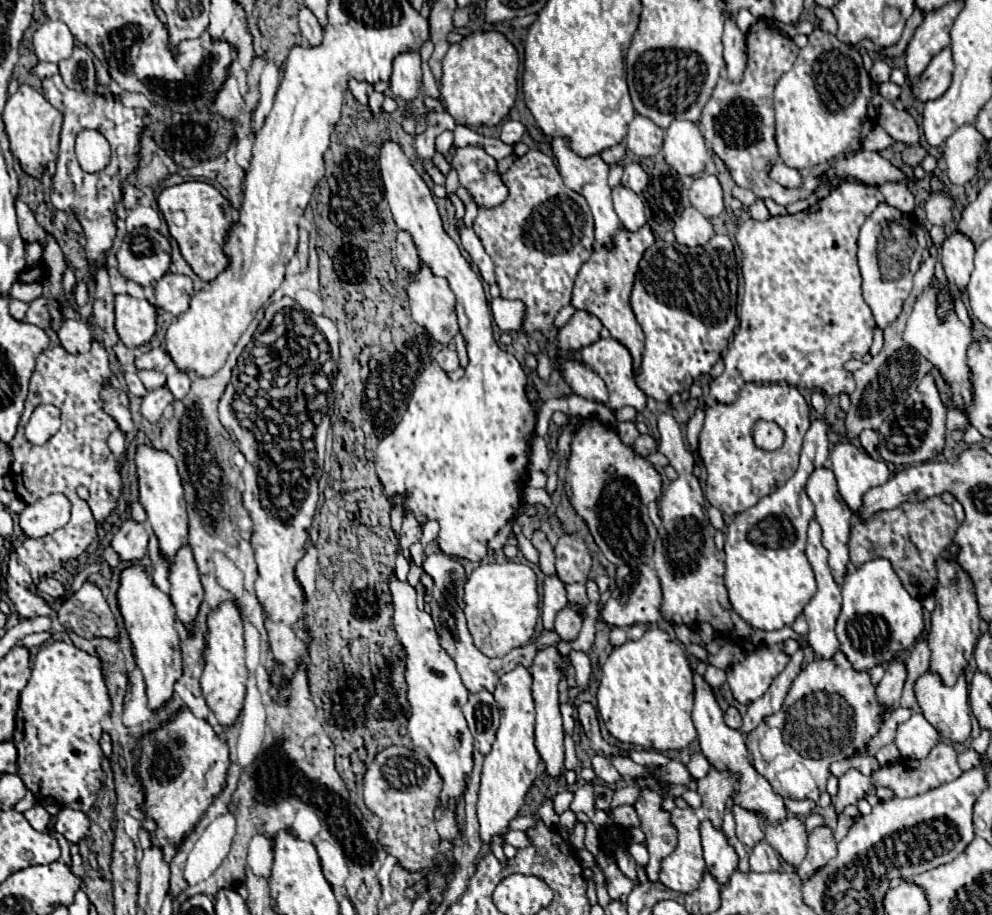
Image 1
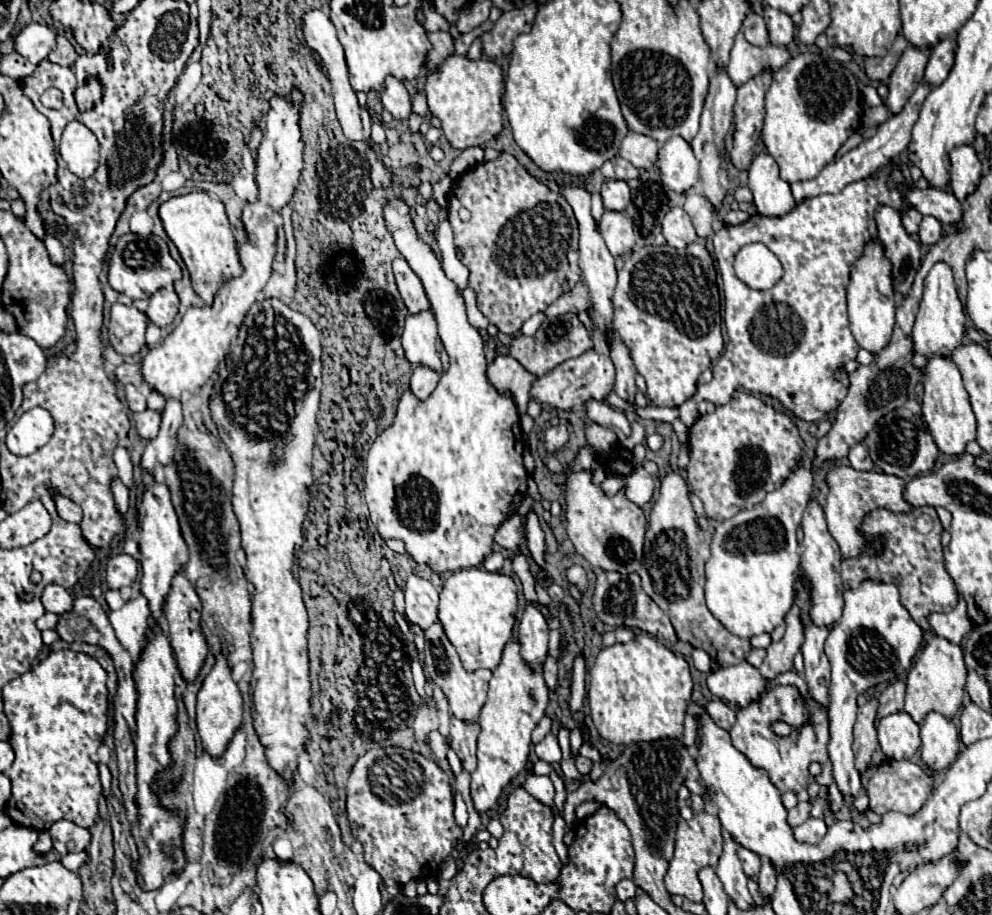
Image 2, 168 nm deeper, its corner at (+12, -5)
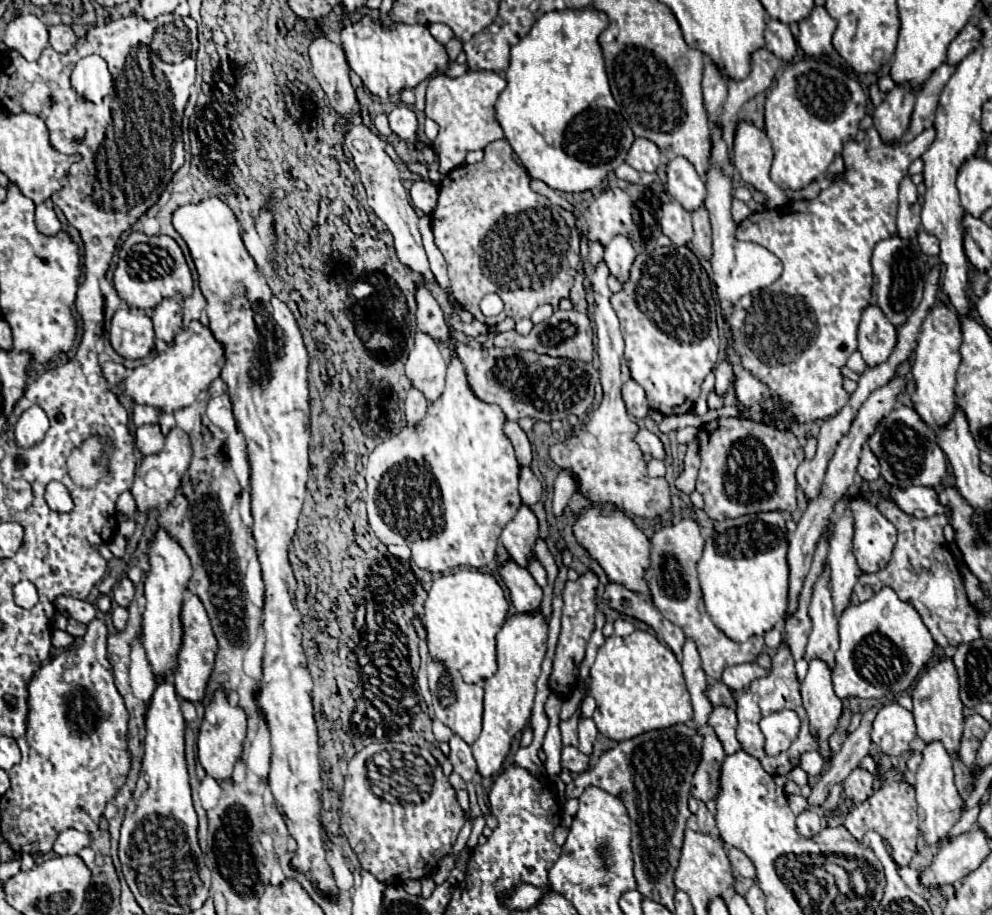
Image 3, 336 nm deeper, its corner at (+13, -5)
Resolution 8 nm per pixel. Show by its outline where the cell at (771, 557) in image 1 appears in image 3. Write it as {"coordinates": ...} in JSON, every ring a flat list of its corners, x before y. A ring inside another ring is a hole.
{"coordinates":[[758,512,734,520,714,522,714,534,706,538,704,554,698,562,698,578,704,594,706,610,712,622,734,642,746,642,750,636,764,636,772,630,788,610,788,530,784,512]]}

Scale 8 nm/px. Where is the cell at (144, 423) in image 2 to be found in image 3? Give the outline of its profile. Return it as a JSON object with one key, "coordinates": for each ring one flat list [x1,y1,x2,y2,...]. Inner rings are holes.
{"coordinates":[[144,424,136,430,136,446,144,456,156,454,158,450,162,450,162,442,164,442,164,436,158,424]]}

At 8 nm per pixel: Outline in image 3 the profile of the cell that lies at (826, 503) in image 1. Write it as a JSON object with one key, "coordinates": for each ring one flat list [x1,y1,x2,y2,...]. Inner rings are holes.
{"coordinates":[[826,564,818,580,814,582,812,602,808,608,812,620,812,632,808,636,806,656,822,658,830,668,834,666,834,654,838,650,838,616,832,602,830,566]]}

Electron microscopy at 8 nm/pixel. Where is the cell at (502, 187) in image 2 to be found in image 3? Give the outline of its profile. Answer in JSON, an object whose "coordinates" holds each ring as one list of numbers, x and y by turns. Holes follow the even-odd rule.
{"coordinates":[[506,140,492,142,490,146,484,148,484,160,482,160,482,162,464,164,464,166,454,168,450,174,446,174,446,176,442,178,442,182,440,182,438,206,436,206,434,212,432,212,434,242,436,242,436,246,440,248,440,252,444,254,444,258,446,258,446,262,448,262,448,276,450,276,452,292,454,292,454,296,456,296,456,300,458,300,458,304,460,304,462,308,466,308,468,312,472,312,476,320,480,320,480,322,484,322,484,324,488,324,488,326,494,326,494,324,502,322,502,320,508,318,508,316,510,316,514,322,518,322,518,320,522,320,522,318,528,318,528,316,532,316,532,312,534,312,540,304,552,304,552,306,556,308,562,298,568,298,568,296,570,296,570,288,572,288,572,284,574,284,574,276,576,276,576,268,578,268,578,260,580,260,580,256,578,256,578,242,580,242,580,238,578,238,576,220,574,220,572,212,564,210,564,208,558,206,558,204,552,204,546,196,534,192,534,190,530,188,530,184,528,184,526,174,518,168,518,164,512,162,510,152,512,152,512,148,510,148,510,144,508,144],[490,292,494,292,494,294,498,294,498,296,502,298,504,310,502,310,502,314,498,314,498,316,486,318,486,316,482,316,478,304,480,304,480,300,482,300,486,294,490,294]]}

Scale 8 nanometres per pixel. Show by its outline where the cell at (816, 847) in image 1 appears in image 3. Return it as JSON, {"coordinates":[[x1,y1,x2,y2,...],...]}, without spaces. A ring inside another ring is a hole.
{"coordinates":[[804,810,798,818,796,818,796,828,798,828,798,834,802,834,804,838,810,838,810,836,816,836,822,826,820,826,820,816,814,812,814,810]]}

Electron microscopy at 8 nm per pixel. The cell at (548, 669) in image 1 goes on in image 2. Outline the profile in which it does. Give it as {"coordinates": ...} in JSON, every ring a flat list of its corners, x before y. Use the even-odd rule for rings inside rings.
{"coordinates":[[529,602,523,610,523,618,519,624,521,654,535,670,541,670,543,666,543,658,547,654,547,640,549,640,547,620,541,614,539,606,541,604,537,602]]}

